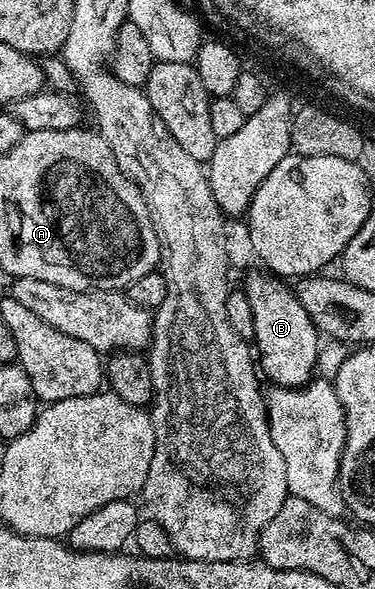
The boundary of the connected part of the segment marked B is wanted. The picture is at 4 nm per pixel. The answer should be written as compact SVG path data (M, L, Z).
M256 269L246 276L243 289L254 317L252 341L259 355L260 373L264 377L266 374L273 386L305 386L314 377L313 369L317 366L319 331L288 281L272 272Z

